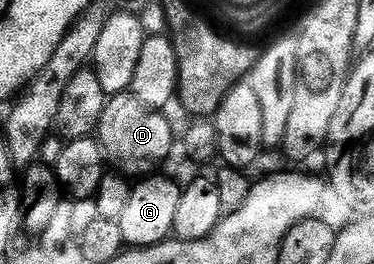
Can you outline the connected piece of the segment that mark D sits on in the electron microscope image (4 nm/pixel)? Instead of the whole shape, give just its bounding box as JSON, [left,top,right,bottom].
[95,93,173,173]

